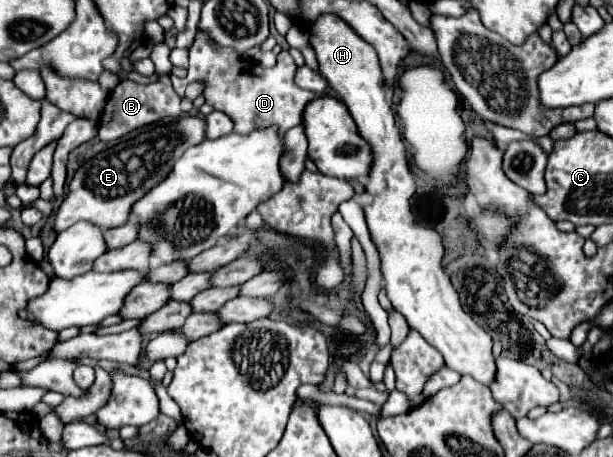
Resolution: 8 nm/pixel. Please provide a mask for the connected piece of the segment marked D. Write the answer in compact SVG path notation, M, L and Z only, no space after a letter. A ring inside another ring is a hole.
M197 33L195 41L191 45L191 51L189 51L187 79L189 81L197 81L197 79L205 81L205 93L203 95L205 95L207 103L213 105L219 111L227 111L227 115L235 121L235 131L237 133L247 135L253 129L265 129L269 125L277 125L277 127L281 127L281 135L285 135L285 131L289 131L291 127L295 127L303 121L305 105L317 97L313 91L305 91L305 89L295 85L295 81L293 81L295 71L297 71L297 65L293 61L293 57L289 55L289 51L279 53L279 63L275 67L263 69L259 65L247 63L245 57L241 57L239 53L219 47L217 43L213 43L213 39L205 37L205 33Z

